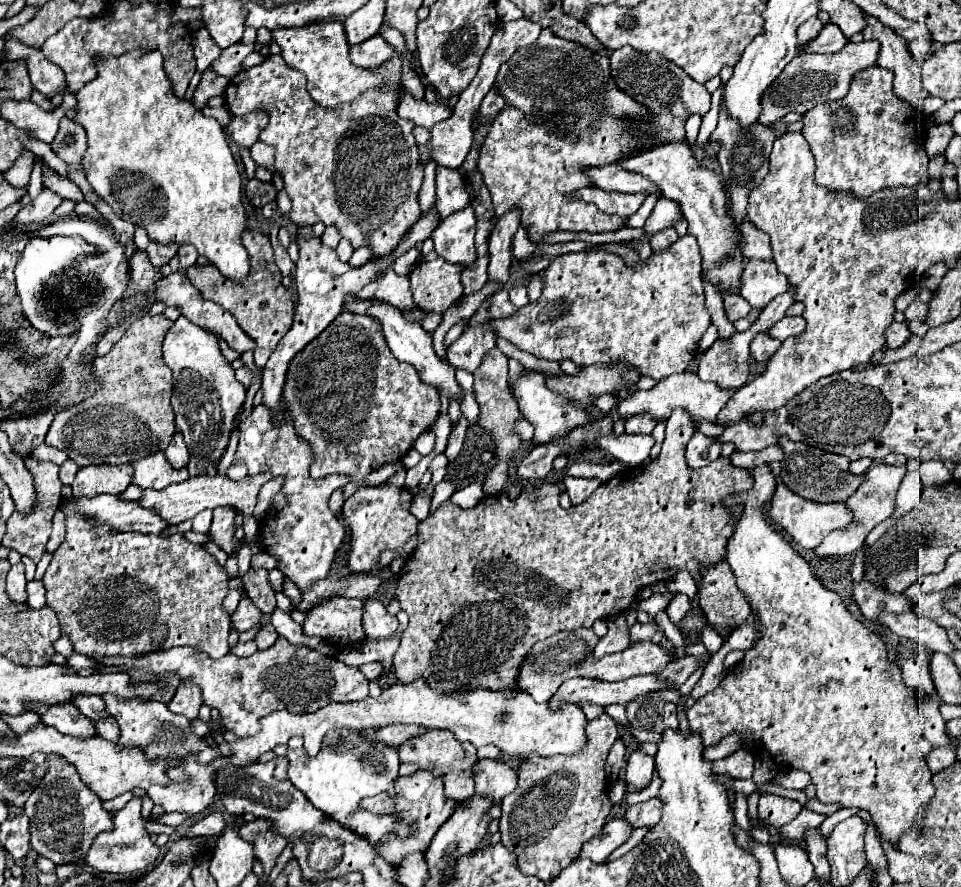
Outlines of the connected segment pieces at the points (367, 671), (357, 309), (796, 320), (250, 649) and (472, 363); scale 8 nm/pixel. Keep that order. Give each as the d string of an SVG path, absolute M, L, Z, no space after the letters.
M370 662L370 664L364 664L360 666L362 674L368 678L368 680L376 680L380 674L384 674L384 664L382 662Z
M348 296L348 300L346 300L346 306L348 306L354 314L364 314L370 304L372 304L372 300L354 300L354 296Z
M786 316L786 318L782 318L780 322L776 322L772 328L770 328L770 336L772 338L776 338L776 340L786 340L786 338L790 338L790 336L798 336L798 334L802 334L806 330L806 320L802 318L802 316Z
M255 641L238 642L236 646L230 648L230 652L238 657L248 657L258 650Z
M482 302L476 314L470 318L472 326L462 332L462 336L448 346L448 362L452 362L454 368L464 368L468 372L474 372L484 354L496 346L496 336L492 330L480 330L480 322L490 322L488 314L488 302Z

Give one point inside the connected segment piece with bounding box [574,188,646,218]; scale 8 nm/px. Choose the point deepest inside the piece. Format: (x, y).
(623, 205)

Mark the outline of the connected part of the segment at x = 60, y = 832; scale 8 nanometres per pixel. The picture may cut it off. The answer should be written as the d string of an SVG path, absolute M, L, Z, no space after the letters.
M54 754L48 756L48 772L26 800L24 814L30 818L32 848L54 864L82 862L88 846L92 846L92 838L112 830L112 814L102 808L102 800L92 796L92 790L80 780L74 766Z

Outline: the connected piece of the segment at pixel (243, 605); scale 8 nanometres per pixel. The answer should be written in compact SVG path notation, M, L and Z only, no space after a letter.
M242 596L238 602L236 612L232 614L232 624L238 632L246 632L250 630L258 620L262 618L262 612L252 604L252 600L248 596Z

